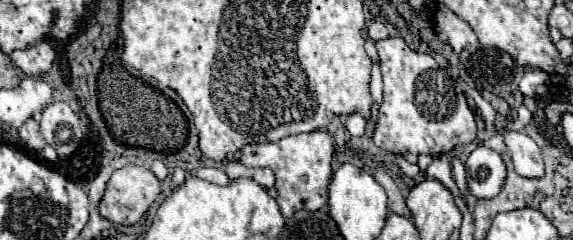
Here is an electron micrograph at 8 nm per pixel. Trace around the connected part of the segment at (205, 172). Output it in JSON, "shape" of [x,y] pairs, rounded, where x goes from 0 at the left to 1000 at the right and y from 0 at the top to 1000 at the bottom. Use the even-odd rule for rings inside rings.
{"shape":[[[349,696],[346,713],[342,713],[342,729],[349,738],[349,746],[360,746],[360,754],[366,754],[366,763],[377,763],[377,771],[394,771],[401,746],[394,738],[394,721],[387,713],[387,704],[377,704],[377,696]]]}

